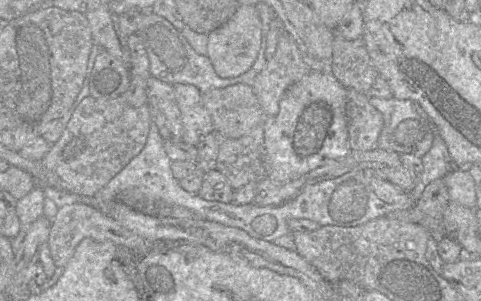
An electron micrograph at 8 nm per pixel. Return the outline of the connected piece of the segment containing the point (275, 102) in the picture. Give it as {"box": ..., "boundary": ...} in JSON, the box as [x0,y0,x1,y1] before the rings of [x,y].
{"box":[253,27,312,117],"boundary":[[[282,27],[273,57],[255,77],[253,90],[265,117],[276,116],[287,89],[312,69],[304,62],[294,39]]]}

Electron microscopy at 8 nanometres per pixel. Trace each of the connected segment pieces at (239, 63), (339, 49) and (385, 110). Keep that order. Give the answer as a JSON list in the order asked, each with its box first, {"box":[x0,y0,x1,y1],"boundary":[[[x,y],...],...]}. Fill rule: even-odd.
[{"box":[206,5,261,78],"boundary":[[[238,5],[231,18],[208,34],[206,56],[221,78],[234,78],[248,71],[261,47],[261,21],[254,5]]]},{"box":[331,29,379,94],"boundary":[[[336,29],[333,32],[331,73],[346,89],[366,94],[379,74],[363,37],[346,40]]]},{"box":[369,97,437,157],"boundary":[[[372,97],[369,102],[383,116],[383,128],[378,138],[378,149],[395,152],[397,154],[413,154],[418,157],[425,155],[432,147],[437,128],[433,121],[411,100],[399,100]]]}]

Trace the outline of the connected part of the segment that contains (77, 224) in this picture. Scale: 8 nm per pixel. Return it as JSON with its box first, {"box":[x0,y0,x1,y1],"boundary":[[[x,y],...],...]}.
{"box":[47,203,162,268],"boundary":[[[76,203],[59,208],[51,223],[47,245],[49,246],[55,266],[64,268],[72,258],[78,244],[85,238],[90,238],[97,242],[110,241],[136,252],[150,252],[153,249],[162,249],[162,244],[155,244],[135,234],[98,209],[86,204]]]}

